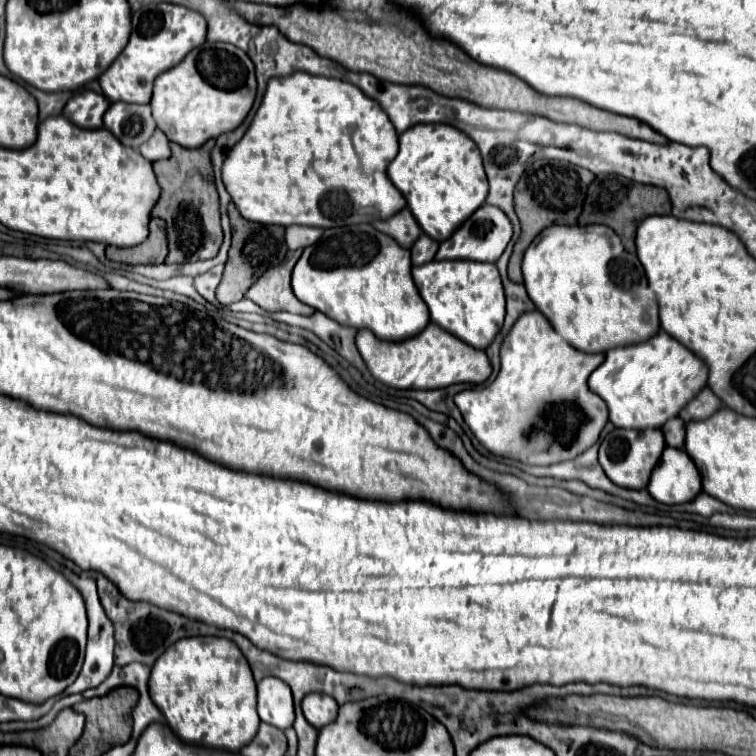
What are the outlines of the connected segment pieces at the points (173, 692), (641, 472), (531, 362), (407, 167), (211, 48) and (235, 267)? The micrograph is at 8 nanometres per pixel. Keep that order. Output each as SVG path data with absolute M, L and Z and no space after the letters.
M182 638L172 644L172 648L166 648L166 652L152 666L150 696L164 714L172 732L176 732L176 736L180 736L180 740L184 740L186 744L238 752L252 740L252 736L256 736L256 728L260 726L260 718L256 712L256 682L252 678L252 670L244 660L240 648L226 638Z
M648 428L648 430L614 430L612 436L608 434L600 444L600 466L604 468L606 476L622 486L632 490L646 488L650 480L650 472L656 466L656 462L662 456L662 450L666 448L662 430Z
M538 310L524 312L500 346L500 372L496 380L480 390L464 390L454 396L454 404L478 442L496 456L520 460L524 464L548 466L572 460L588 450L608 422L608 408L600 396L588 388L588 376L604 362L604 354L584 354L572 348Z
M416 124L400 134L400 152L388 166L388 176L404 194L420 228L438 242L448 240L488 194L488 178L476 144L448 124Z
M204 42L188 52L180 64L156 78L150 106L158 128L168 140L186 148L198 148L206 140L238 128L248 116L254 98L256 76L248 54L234 44Z
M230 202L228 206L228 216L232 224L232 246L228 250L228 262L224 268L224 276L216 288L216 300L224 306L244 298L246 290L272 266L280 264L284 254L286 254L286 242L284 242L284 228L282 226L264 226L256 222L244 220L236 206Z

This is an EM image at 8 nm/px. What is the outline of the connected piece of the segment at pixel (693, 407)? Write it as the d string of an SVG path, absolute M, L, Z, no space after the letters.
M702 388L680 412L680 418L684 422L692 422L692 420L704 420L708 416L712 416L716 410L720 408L720 400L716 398L716 394L710 388Z

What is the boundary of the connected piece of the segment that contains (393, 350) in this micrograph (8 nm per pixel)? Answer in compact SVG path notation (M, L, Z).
M428 324L418 336L412 336L402 342L378 340L370 330L358 330L356 346L362 354L370 374L386 386L398 390L434 390L446 388L450 384L482 384L490 374L492 366L484 350L476 350L470 344L464 344L450 332L444 332L436 324Z

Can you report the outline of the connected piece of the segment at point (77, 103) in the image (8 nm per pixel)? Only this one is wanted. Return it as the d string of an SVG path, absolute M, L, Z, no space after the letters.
M86 90L74 94L64 106L62 114L68 116L68 120L72 120L80 128L100 128L102 116L108 110L108 106L110 102L106 100L106 96Z

